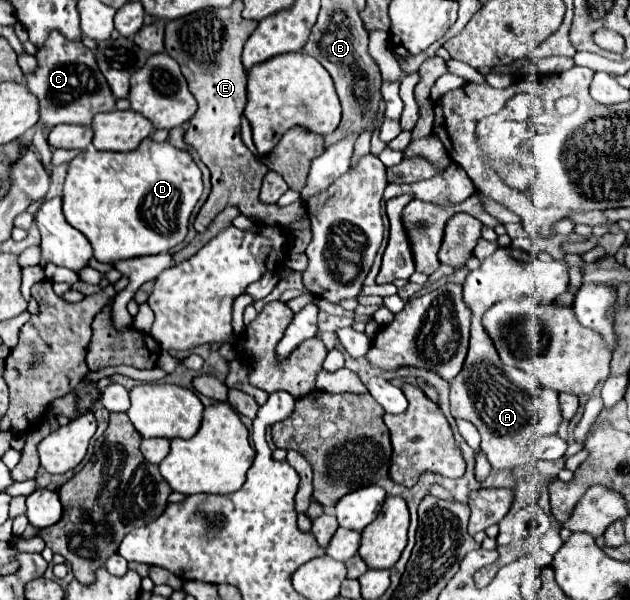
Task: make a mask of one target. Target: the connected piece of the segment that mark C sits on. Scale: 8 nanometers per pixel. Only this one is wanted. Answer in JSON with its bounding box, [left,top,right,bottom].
[26,32,116,126]

